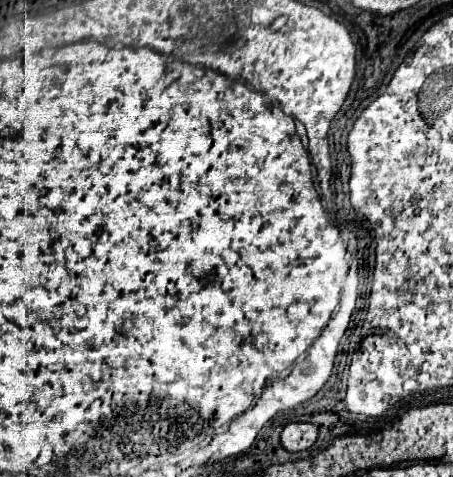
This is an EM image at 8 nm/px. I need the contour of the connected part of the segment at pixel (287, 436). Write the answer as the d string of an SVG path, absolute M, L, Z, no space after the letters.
M299 422L299 424L289 424L281 432L281 444L287 450L305 450L317 440L317 428L309 422Z

